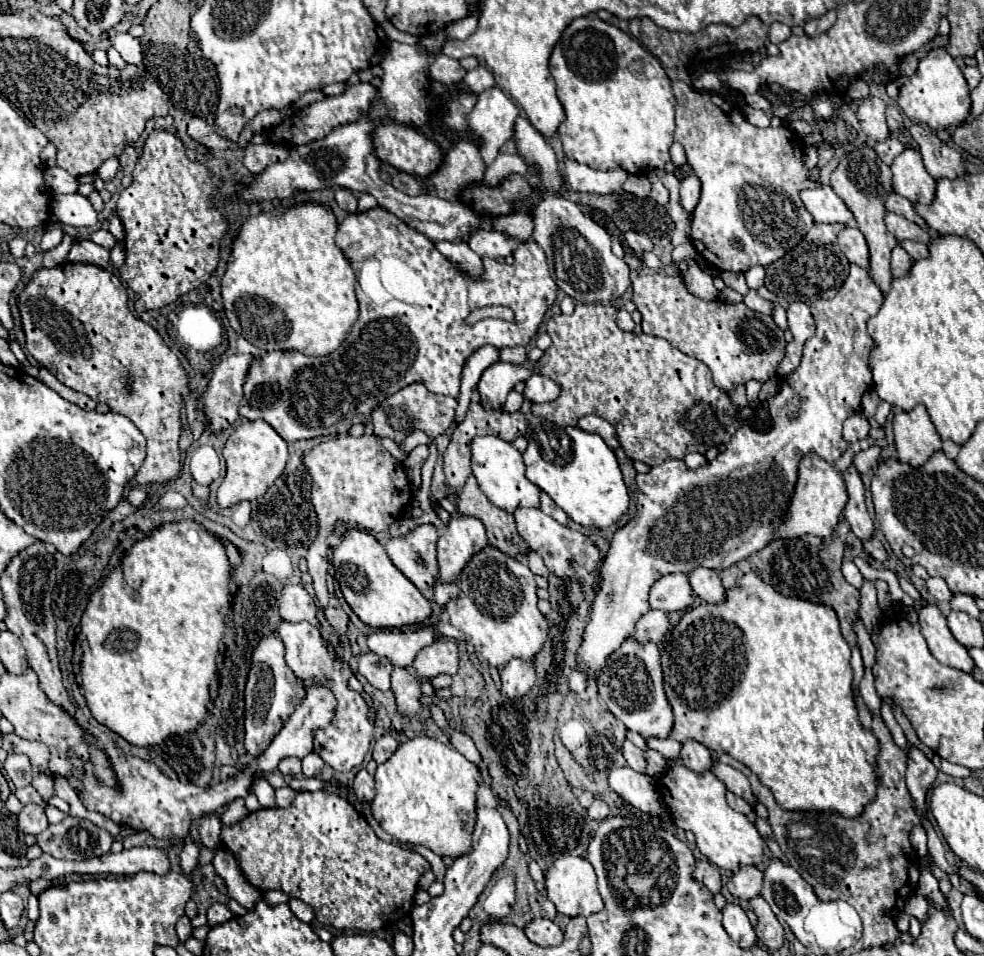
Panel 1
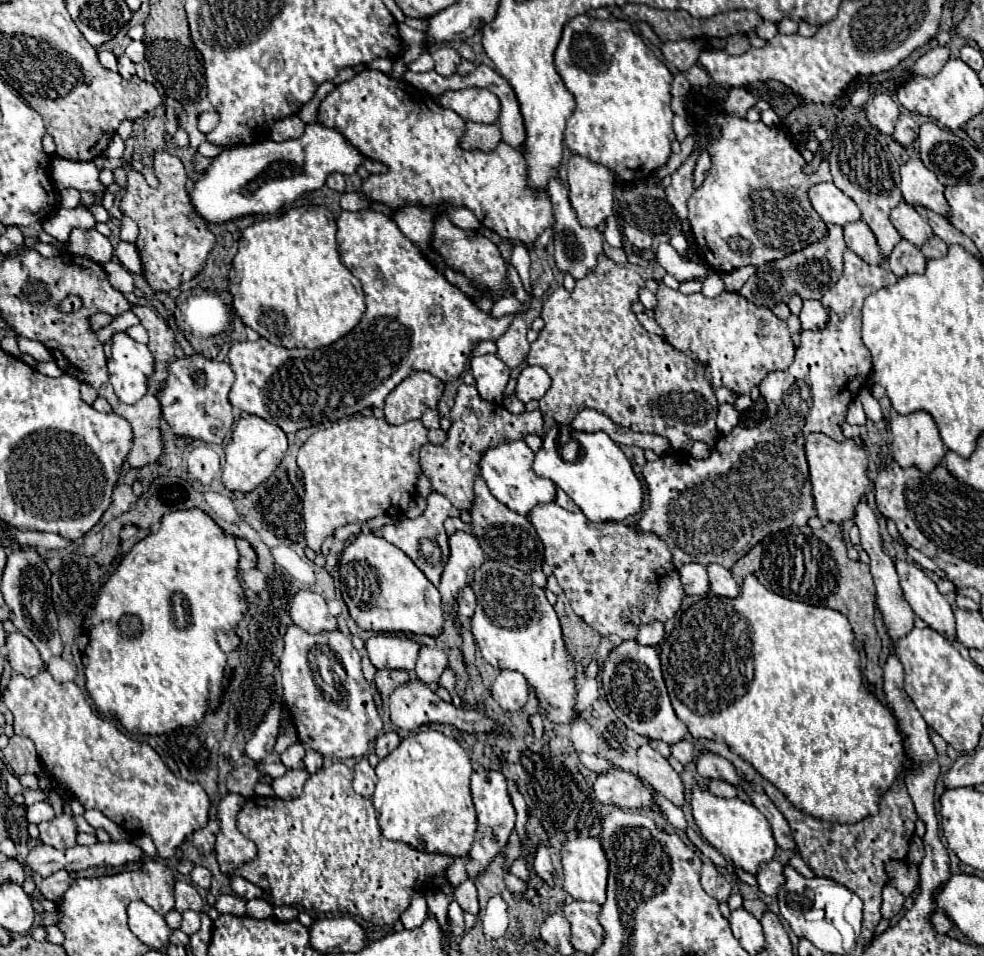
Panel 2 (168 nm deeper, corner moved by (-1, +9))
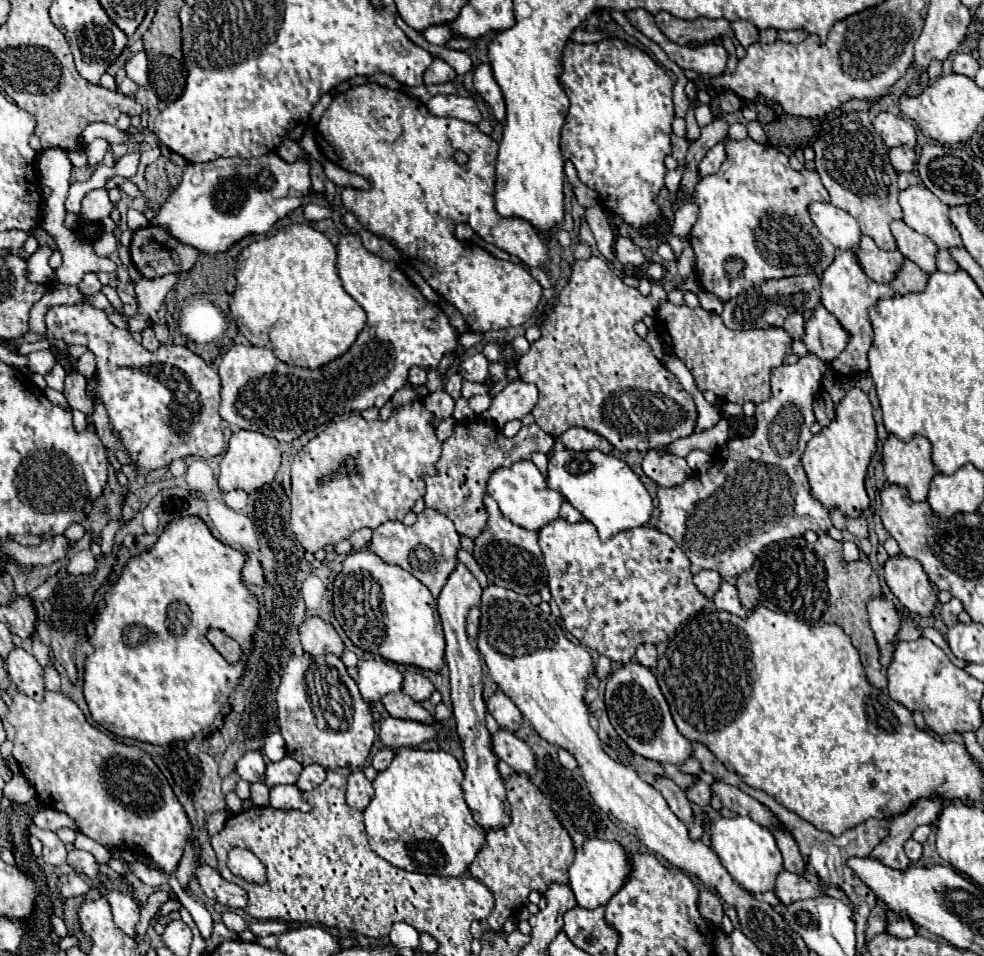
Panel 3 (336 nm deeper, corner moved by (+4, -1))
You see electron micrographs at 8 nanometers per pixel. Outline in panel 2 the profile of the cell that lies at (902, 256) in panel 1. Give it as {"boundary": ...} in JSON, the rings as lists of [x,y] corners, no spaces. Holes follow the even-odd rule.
{"boundary":[[[901,240],[889,254],[889,270],[901,278],[901,276],[907,276],[907,274],[921,274],[925,272],[925,264],[927,264],[927,258],[923,256],[923,252],[909,244],[907,240]]]}

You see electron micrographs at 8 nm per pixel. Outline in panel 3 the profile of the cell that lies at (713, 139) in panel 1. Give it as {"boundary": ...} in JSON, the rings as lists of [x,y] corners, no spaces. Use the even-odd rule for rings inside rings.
{"boundary":[[[726,138],[724,144],[726,144],[726,160],[724,160],[724,164],[720,166],[720,170],[716,174],[712,174],[708,178],[702,178],[696,184],[694,198],[692,198],[694,204],[700,208],[700,214],[698,214],[698,222],[690,230],[690,244],[692,244],[694,254],[696,254],[696,276],[698,276],[700,284],[702,284],[702,288],[712,292],[712,294],[716,294],[720,300],[726,302],[726,300],[742,294],[750,286],[756,286],[756,284],[760,284],[764,280],[770,280],[770,278],[784,278],[784,276],[796,276],[796,274],[808,274],[808,272],[824,272],[834,260],[834,246],[826,238],[822,238],[822,234],[818,232],[818,228],[814,226],[814,222],[808,216],[808,204],[812,200],[820,200],[820,202],[828,202],[830,200],[830,196],[828,196],[818,172],[808,172],[808,170],[796,172],[782,152],[778,152],[770,144],[758,144],[752,138],[744,138],[744,140]]]}

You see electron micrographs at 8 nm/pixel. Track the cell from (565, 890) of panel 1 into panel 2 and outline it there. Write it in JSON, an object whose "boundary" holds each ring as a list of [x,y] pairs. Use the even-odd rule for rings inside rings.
{"boundary":[[[577,838],[563,846],[563,888],[573,900],[605,904],[609,862],[599,838]]]}

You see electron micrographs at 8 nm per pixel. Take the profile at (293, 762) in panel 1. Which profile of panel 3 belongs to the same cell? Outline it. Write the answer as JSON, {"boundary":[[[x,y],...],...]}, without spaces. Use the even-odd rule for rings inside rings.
{"boundary":[[[286,756],[280,762],[270,762],[266,766],[266,784],[268,786],[296,784],[300,772],[302,772],[302,764],[296,762],[292,756]]]}

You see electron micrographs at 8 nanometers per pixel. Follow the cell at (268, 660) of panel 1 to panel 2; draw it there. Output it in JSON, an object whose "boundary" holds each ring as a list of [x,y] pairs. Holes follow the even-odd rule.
{"boundary":[[[275,696],[275,702],[273,702],[271,710],[267,712],[265,720],[259,724],[257,732],[253,734],[253,738],[245,746],[245,754],[253,762],[265,760],[275,748],[275,742],[277,742],[277,736],[279,736],[279,706],[281,706],[281,702]]]}

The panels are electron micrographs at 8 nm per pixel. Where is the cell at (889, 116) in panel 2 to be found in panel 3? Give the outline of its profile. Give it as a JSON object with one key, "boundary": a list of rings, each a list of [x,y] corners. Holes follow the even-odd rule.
{"boundary":[[[880,112],[880,114],[876,114],[872,124],[874,124],[876,134],[884,140],[884,144],[888,148],[902,146],[902,144],[916,148],[916,130],[912,128],[912,124],[908,120],[894,116],[890,112]]]}

